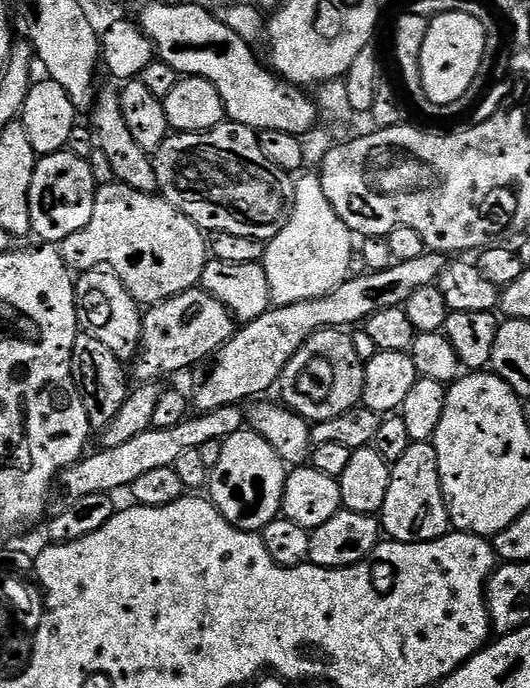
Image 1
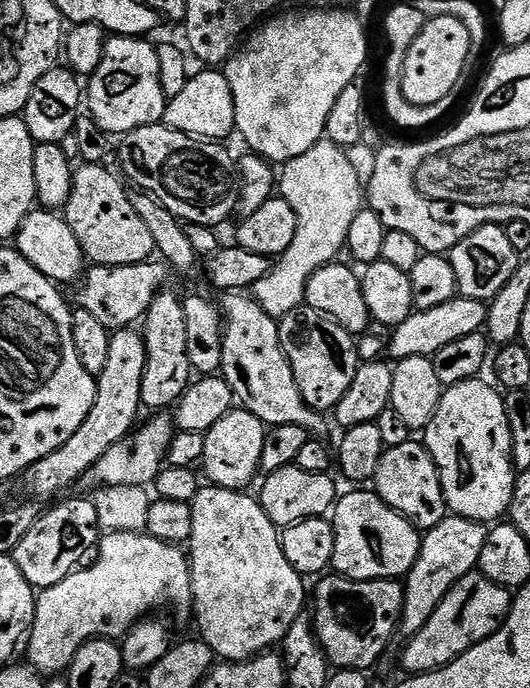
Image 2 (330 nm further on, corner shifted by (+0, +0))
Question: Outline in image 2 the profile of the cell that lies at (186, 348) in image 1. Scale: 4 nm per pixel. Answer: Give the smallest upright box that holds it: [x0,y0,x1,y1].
[27,327,146,501]

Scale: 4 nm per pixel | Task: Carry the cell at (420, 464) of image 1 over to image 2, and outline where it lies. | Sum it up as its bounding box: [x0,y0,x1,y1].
[374,438,449,530]

